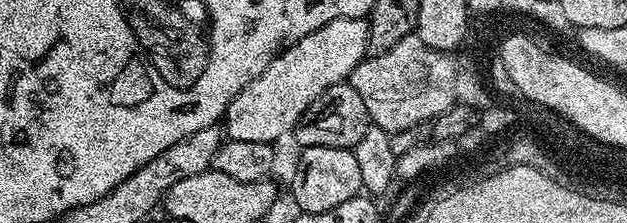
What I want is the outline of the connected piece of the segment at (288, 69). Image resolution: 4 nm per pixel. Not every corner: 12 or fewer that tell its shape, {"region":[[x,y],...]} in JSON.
{"region":[[338,17],[280,51],[229,103],[232,141],[275,143],[368,56]]}

